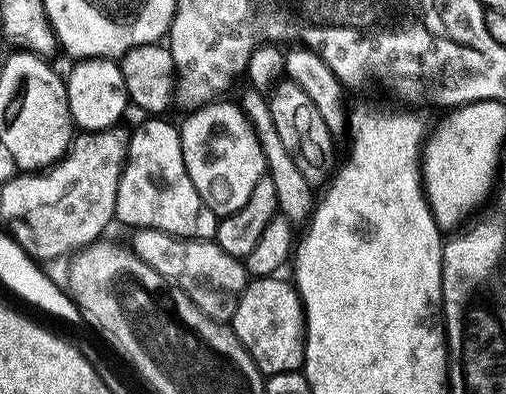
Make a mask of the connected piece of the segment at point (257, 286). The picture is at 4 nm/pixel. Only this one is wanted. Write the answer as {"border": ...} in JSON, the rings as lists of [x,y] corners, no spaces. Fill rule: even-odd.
{"border":[[[257,277],[252,280],[246,286],[245,292],[239,297],[239,305],[235,309],[233,318],[231,320],[231,328],[233,327],[233,335],[238,339],[239,342],[245,346],[245,351],[247,354],[253,358],[253,363],[262,371],[266,377],[272,377],[274,375],[292,375],[294,373],[300,372],[305,365],[305,337],[307,334],[307,324],[305,321],[305,312],[303,310],[303,304],[301,302],[300,294],[292,282],[284,283],[281,277]]]}

